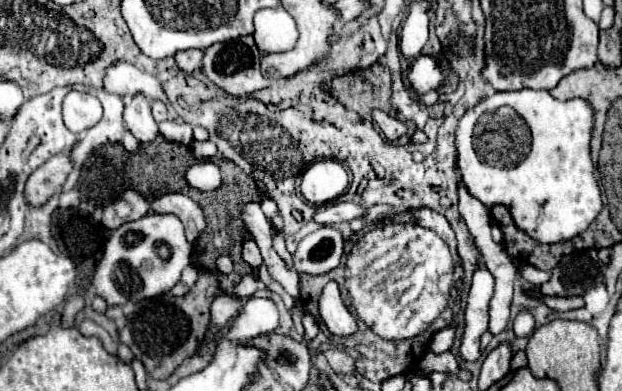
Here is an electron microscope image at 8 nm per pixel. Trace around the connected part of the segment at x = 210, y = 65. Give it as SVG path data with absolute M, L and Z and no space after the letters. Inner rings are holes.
M247 35L243 39L237 41L227 41L227 43L215 43L211 47L205 49L205 57L203 57L203 71L205 75L219 85L223 91L227 91L229 95L235 97L243 97L243 95L251 95L257 89L269 87L265 81L269 81L267 77L261 75L259 69L261 63L261 51L257 49L253 35Z

